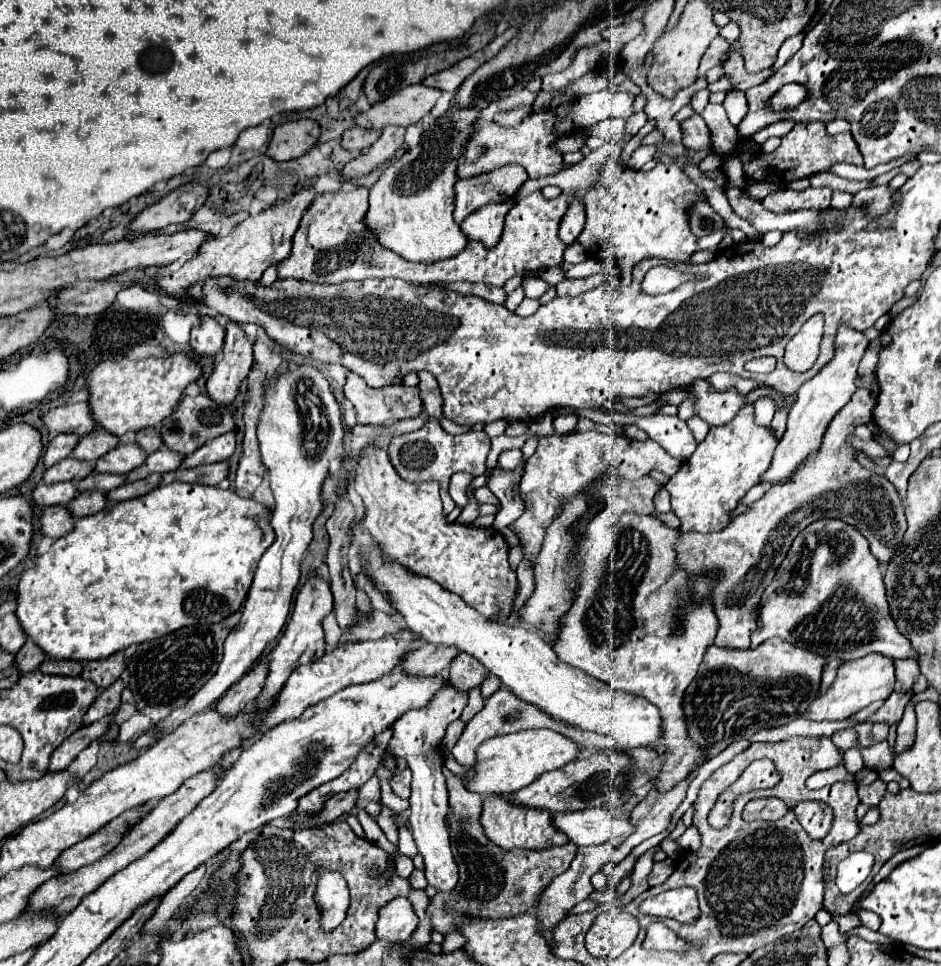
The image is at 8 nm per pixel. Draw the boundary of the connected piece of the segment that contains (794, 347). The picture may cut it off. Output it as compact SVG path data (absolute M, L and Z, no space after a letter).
M815 314L789 340L789 344L785 348L787 368L791 368L793 372L809 370L819 356L821 336L823 336L823 318L821 318L821 314Z

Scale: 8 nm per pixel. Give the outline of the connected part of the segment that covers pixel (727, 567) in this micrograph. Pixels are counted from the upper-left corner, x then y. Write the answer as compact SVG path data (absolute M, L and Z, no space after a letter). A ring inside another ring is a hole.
M857 388L851 402L831 420L819 452L811 456L789 482L769 488L749 512L733 518L725 530L683 534L679 538L677 562L691 572L695 596L709 594L713 600L719 618L717 646L749 648L749 636L757 628L761 594L771 584L795 536L811 522L819 518L839 518L855 526L869 540L871 552L881 566L887 566L893 560L893 554L897 554L897 546L901 546L907 530L901 496L885 476L863 468L855 460L855 448L851 444L855 428L873 416L873 406L875 400L869 390ZM709 572L721 572L721 582L717 582L713 590L707 590L707 582L703 580Z

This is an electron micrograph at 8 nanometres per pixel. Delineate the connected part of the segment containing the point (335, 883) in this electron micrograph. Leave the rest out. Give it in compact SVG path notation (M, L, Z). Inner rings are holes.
M321 872L315 890L315 900L323 914L323 930L337 928L349 908L349 890L345 878L337 872Z

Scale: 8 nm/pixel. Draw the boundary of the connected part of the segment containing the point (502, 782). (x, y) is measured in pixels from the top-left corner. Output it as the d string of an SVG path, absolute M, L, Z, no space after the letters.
M549 728L521 730L521 732L513 732L505 736L495 736L483 742L481 748L477 750L477 764L475 764L477 774L469 780L467 790L477 792L481 796L489 792L511 794L525 788L533 780L537 780L543 772L557 770L569 764L579 754L581 754L581 746L577 746L577 742Z

